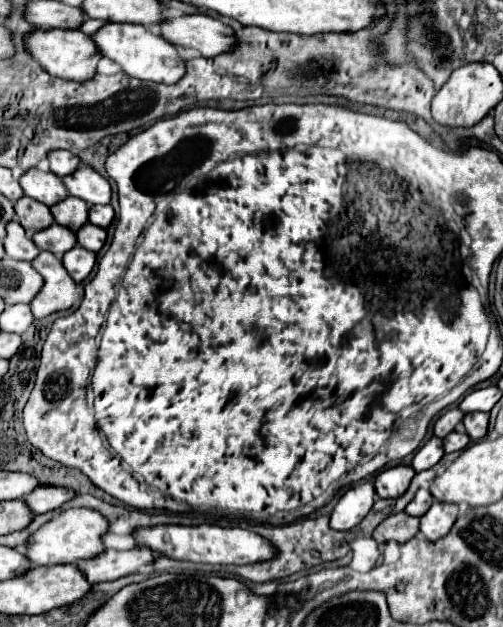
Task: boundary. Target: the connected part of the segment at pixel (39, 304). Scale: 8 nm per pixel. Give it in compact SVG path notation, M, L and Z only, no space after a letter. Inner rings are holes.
M42 251L32 261L32 265L46 281L40 289L40 295L34 297L34 301L30 303L32 315L36 319L48 317L56 311L66 311L78 301L78 285L64 269L60 257L50 251Z

